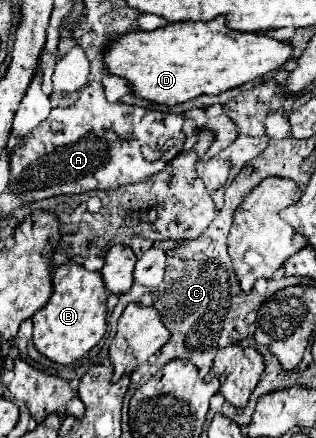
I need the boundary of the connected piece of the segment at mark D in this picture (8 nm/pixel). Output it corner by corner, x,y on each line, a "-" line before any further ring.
219,16
211,22
177,22
151,32
135,30
125,36
119,36
105,52
105,66
111,74
127,78
133,86
135,96
151,102
175,106
203,94
221,94
225,90
231,90
255,78
261,78
269,72
275,72
291,58
291,54
293,54
293,46
289,42
279,42
263,32
233,30
227,26
225,16

